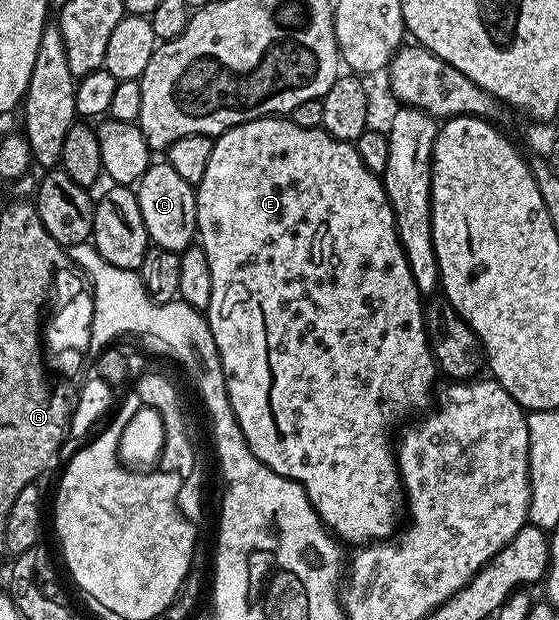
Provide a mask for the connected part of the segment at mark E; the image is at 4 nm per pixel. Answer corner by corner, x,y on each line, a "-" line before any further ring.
288,117
252,119
215,136
210,161
206,164
206,177
202,177
196,187
196,234
198,245
206,253
206,261
210,261
212,288
206,318
210,333
214,333
214,345
218,345
230,405
248,448
271,471
304,486
316,516
337,540
360,544
387,540
397,530
396,522
400,515
402,519
406,507
392,430
399,419
406,418
411,411
423,412
433,402
432,386
438,380
438,368
424,328
426,303
418,285
414,285
381,176
366,169
349,140
335,139
329,131
319,127
302,129

